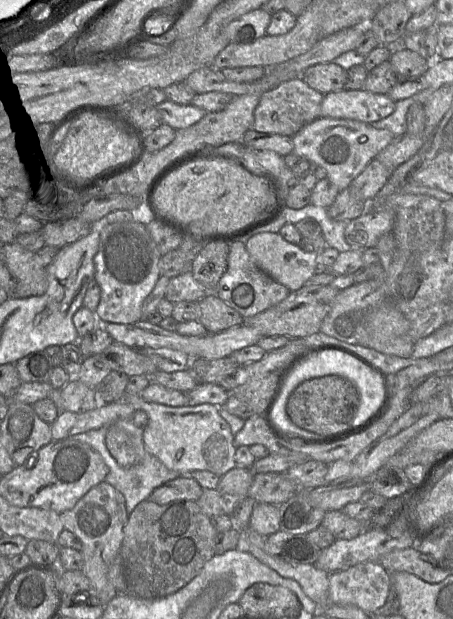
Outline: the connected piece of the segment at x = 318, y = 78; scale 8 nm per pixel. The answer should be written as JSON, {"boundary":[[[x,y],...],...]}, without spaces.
{"boundary":[[[334,62],[321,63],[306,69],[301,79],[325,95],[343,89],[347,80],[347,70]]]}

